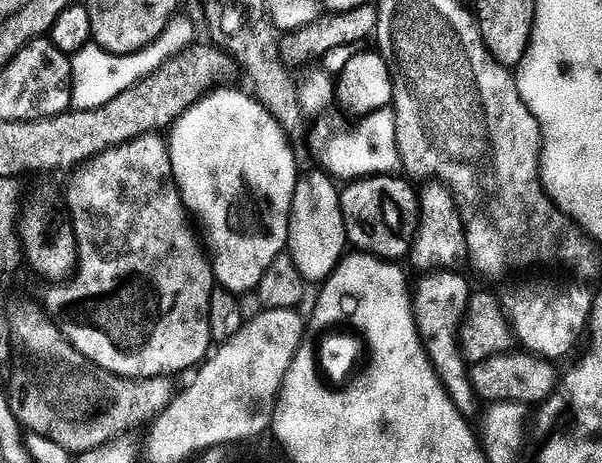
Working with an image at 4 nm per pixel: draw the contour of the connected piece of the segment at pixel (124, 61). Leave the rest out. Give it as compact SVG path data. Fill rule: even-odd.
M177 16L168 23L157 42L152 42L144 50L133 54L111 54L101 46L89 44L83 46L76 54L71 55L72 60L72 105L71 109L87 112L97 110L110 100L122 96L130 88L134 88L143 78L149 78L156 70L162 68L169 58L176 57L181 51L193 45L196 30L192 22L183 16Z

